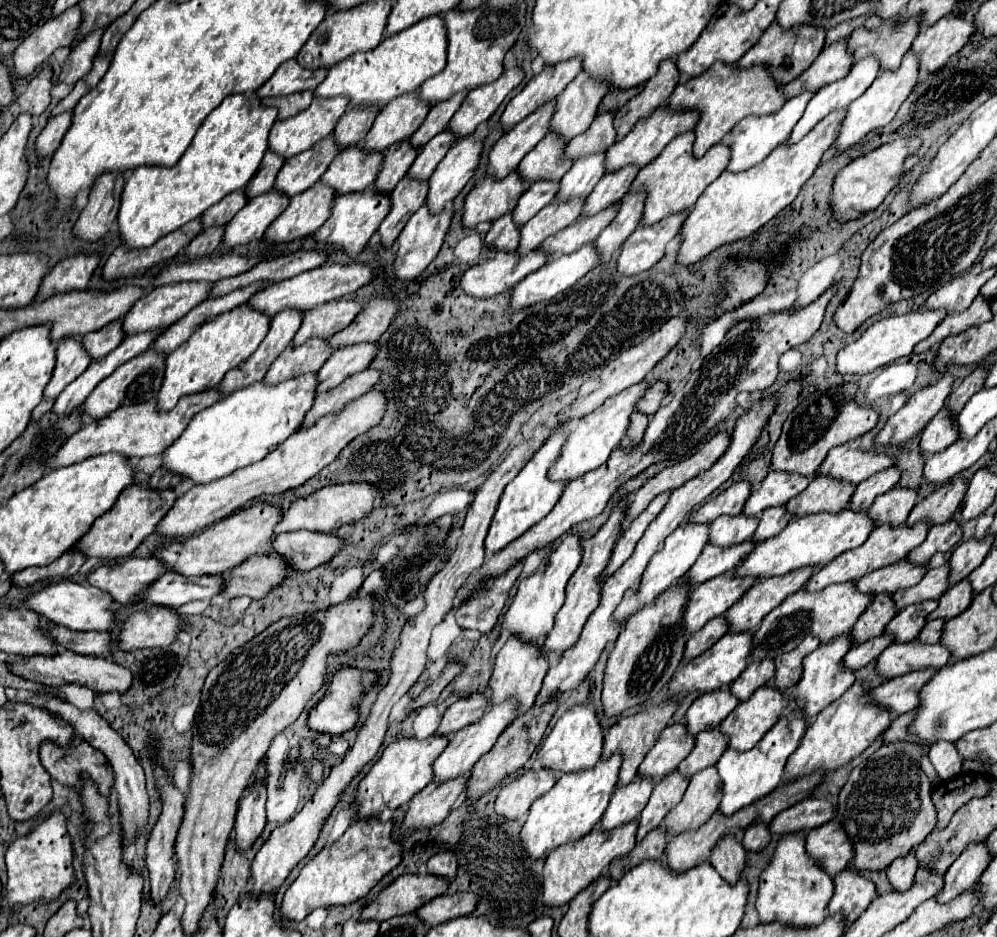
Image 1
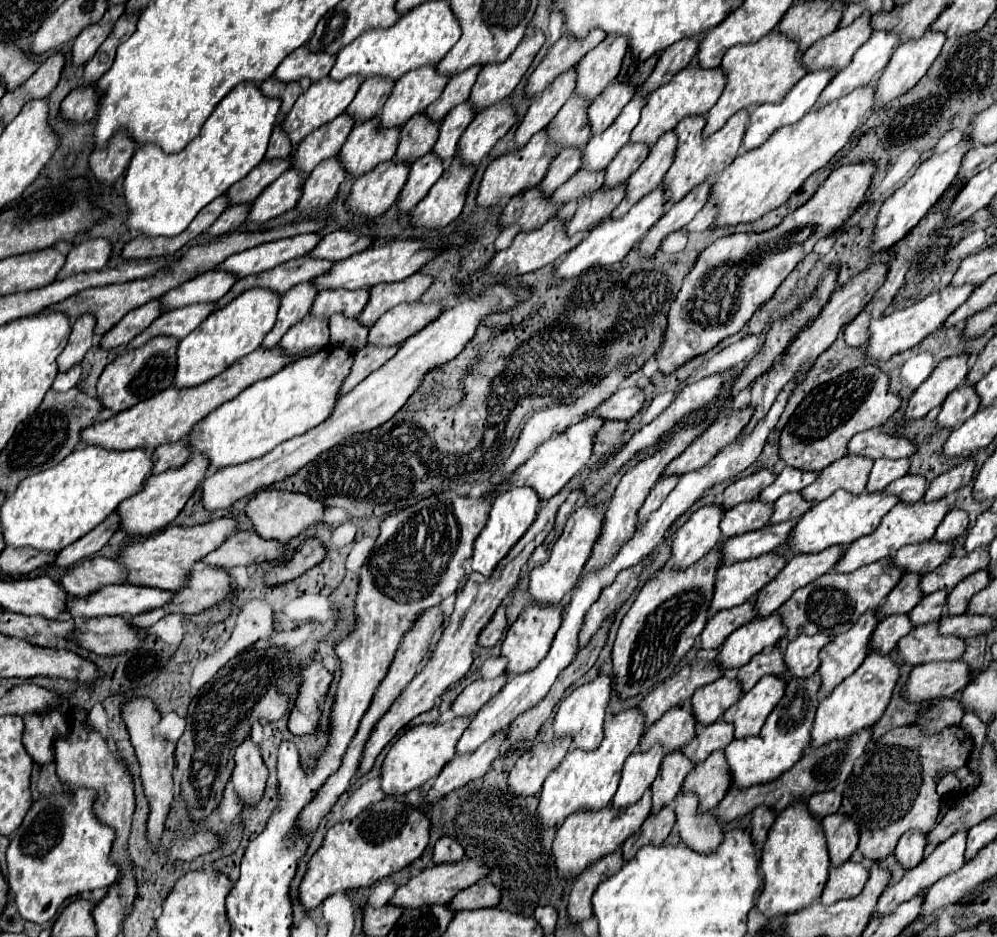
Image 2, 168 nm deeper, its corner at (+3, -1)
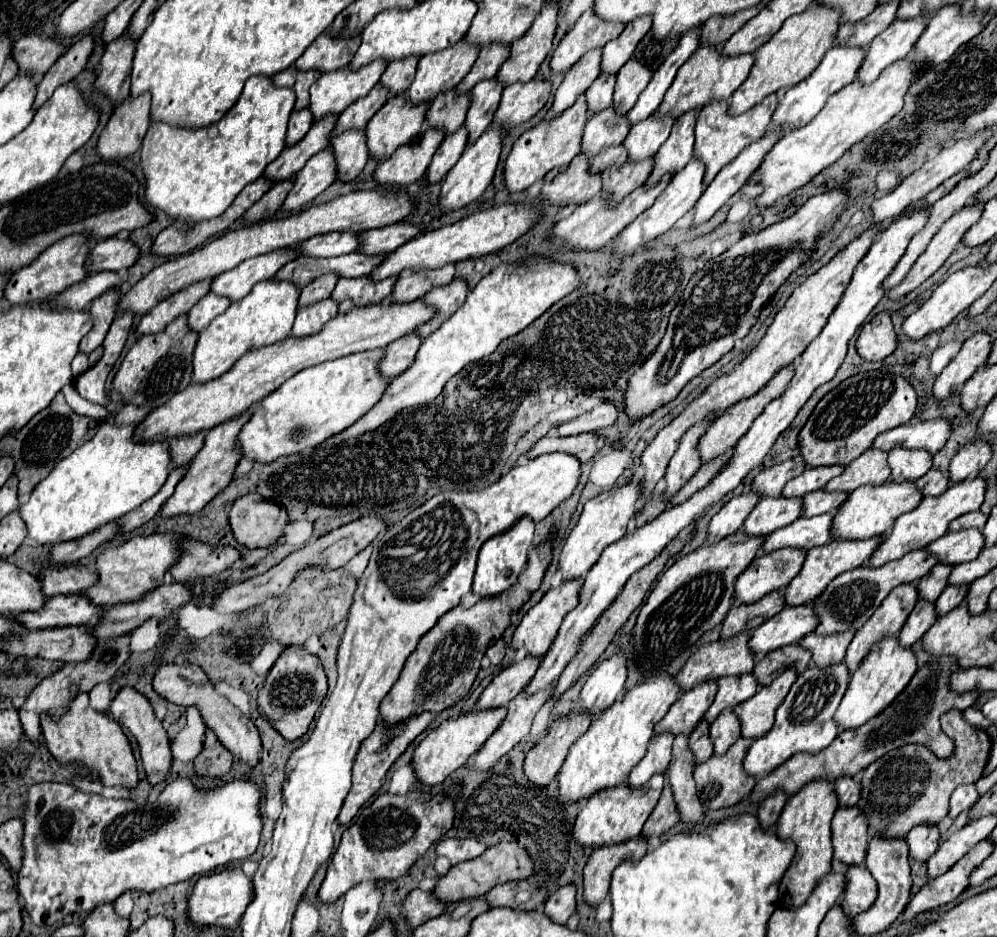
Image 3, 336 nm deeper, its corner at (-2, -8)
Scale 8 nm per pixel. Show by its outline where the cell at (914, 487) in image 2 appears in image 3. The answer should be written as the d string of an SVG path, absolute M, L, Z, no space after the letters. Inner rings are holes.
M928 470L922 478L918 478L916 488L922 492L922 496L938 496L944 490L948 490L948 476L944 476L940 470Z

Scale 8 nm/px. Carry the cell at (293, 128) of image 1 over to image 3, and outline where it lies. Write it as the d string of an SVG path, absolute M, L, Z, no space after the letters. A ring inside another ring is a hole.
M374 60L374 64L360 68L358 72L348 66L338 72L322 74L310 88L310 106L308 110L314 116L314 122L324 120L326 116L338 116L352 102L364 98L380 80L386 62Z

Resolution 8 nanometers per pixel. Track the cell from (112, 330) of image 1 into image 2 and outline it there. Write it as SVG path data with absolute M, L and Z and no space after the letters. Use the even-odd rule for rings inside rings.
M153 299L149 303L145 303L143 307L133 309L131 313L127 313L111 331L107 331L101 339L101 347L103 349L115 349L115 347L123 347L127 343L131 343L139 333L143 333L157 317L161 317L161 299Z

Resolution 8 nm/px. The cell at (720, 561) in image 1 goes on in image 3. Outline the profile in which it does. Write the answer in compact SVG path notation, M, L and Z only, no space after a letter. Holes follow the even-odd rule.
M834 512L812 516L812 518L798 518L796 522L774 530L764 538L762 552L770 554L780 548L800 548L808 552L810 548L822 546L830 540L830 524Z

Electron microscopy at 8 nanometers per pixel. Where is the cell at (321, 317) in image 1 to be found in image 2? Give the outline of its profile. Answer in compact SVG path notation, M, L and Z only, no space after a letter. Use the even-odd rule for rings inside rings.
M369 287L349 291L349 289L323 289L313 303L311 315L331 317L333 313L343 313L347 317L357 317L369 301Z

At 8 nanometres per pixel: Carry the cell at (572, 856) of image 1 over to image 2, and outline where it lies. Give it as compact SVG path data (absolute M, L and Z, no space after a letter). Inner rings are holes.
M647 789L637 803L625 809L607 805L597 811L579 809L577 813L569 815L561 825L561 829L557 829L557 835L553 841L553 857L555 857L557 871L565 877L577 877L585 867L589 867L599 857L605 857L615 849L619 849L623 841L643 825L649 813L651 813L651 789Z

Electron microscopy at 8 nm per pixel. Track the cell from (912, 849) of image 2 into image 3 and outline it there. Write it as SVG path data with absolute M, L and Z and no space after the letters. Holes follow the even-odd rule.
M916 826L908 832L906 842L910 848L910 858L918 862L926 862L938 850L938 828L936 826Z

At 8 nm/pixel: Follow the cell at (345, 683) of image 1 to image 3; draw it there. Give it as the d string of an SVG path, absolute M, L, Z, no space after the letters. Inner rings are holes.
M288 646L272 666L262 690L258 692L258 708L286 740L294 742L308 732L308 726L314 720L314 712L318 712L326 692L328 692L328 680L320 664L320 658L314 654L304 654L296 646Z

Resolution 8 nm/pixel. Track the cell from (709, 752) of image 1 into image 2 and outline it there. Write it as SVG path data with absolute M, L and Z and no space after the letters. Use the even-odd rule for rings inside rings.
M719 719L707 727L697 727L697 733L689 745L683 747L683 753L691 757L691 761L701 763L713 751L725 749L733 741L733 725Z

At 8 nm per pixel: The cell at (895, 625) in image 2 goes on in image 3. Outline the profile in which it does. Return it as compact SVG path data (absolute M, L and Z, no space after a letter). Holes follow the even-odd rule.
M918 600L914 610L910 612L906 624L902 626L900 634L898 634L898 642L902 648L910 648L914 642L918 642L924 632L936 622L936 614L934 614L934 604L932 602L924 602Z

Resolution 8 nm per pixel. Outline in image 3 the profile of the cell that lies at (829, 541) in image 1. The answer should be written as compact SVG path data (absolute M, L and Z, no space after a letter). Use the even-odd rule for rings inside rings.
M884 482L880 486L860 486L848 494L846 502L834 514L832 540L866 540L872 536L888 534L894 526L894 520L900 514L914 510L920 504L920 500L922 496L916 490L914 482Z

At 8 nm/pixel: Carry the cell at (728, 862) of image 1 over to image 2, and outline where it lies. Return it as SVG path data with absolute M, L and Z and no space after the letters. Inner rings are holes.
M679 791L673 803L681 841L699 853L711 853L723 837L715 817L711 813L699 813L699 799L695 793Z

